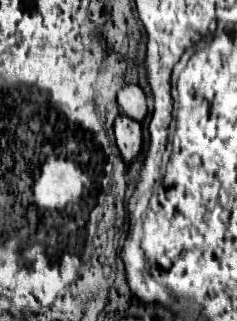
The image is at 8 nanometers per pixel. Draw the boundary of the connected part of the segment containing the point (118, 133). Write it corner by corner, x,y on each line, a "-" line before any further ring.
119,113
113,123
115,131
115,141
121,151
121,157
125,163
129,163
133,157
137,157
141,143
143,143
143,133
141,133
141,123

